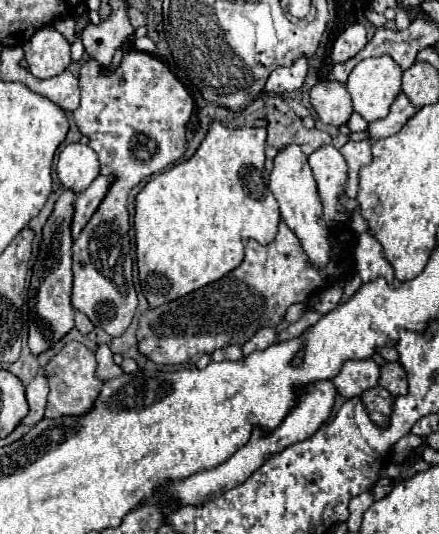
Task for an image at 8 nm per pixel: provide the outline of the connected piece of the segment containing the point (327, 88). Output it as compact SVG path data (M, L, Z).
M324 80L310 90L310 104L324 124L342 126L352 114L352 100L342 82Z

